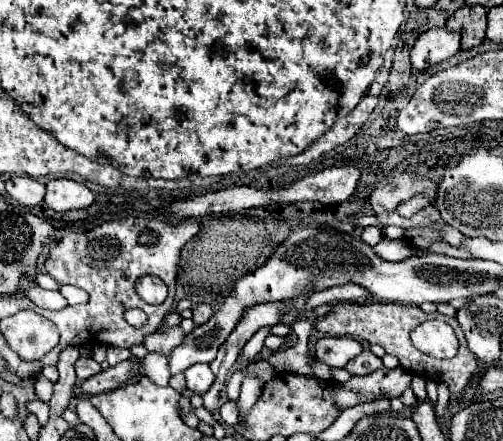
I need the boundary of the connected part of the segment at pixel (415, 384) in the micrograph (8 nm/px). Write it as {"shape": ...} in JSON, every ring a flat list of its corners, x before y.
{"shape":[[414,375,412,377,412,391,414,391,414,395,418,397,418,401,424,401,426,399,426,379,424,377,420,377,420,375]]}

